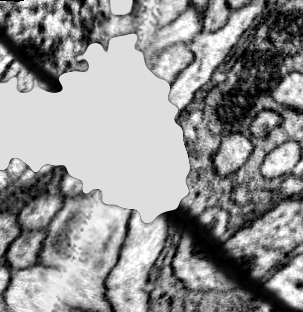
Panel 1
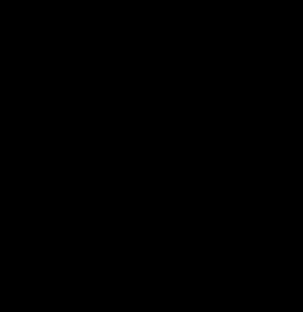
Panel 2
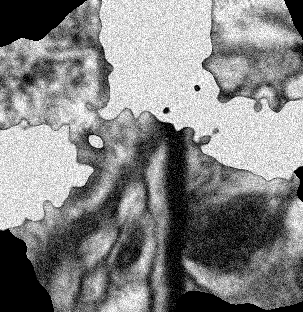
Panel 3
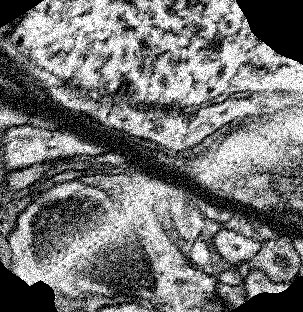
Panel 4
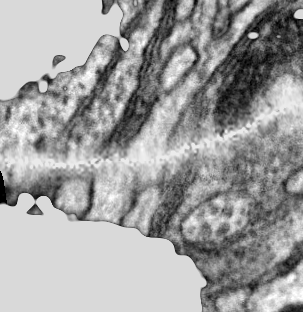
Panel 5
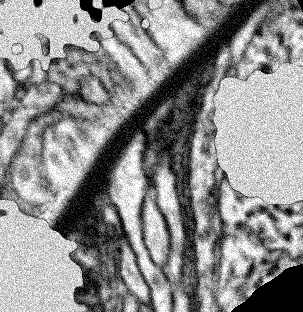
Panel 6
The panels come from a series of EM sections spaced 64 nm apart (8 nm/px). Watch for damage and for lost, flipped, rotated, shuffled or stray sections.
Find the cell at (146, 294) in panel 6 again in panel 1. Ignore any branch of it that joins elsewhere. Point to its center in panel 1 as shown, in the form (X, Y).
(218, 13)

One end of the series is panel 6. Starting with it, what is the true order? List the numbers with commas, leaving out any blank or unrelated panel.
6, 5, 1, 3, 4

